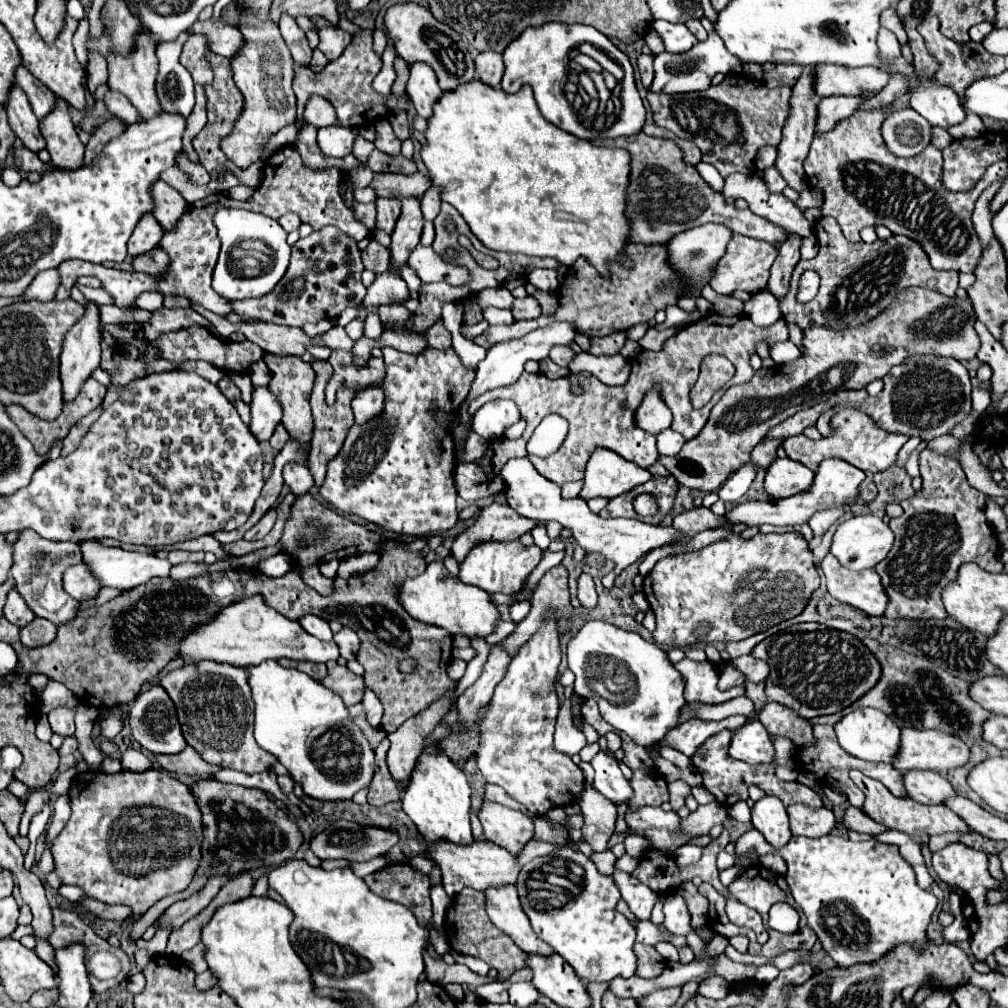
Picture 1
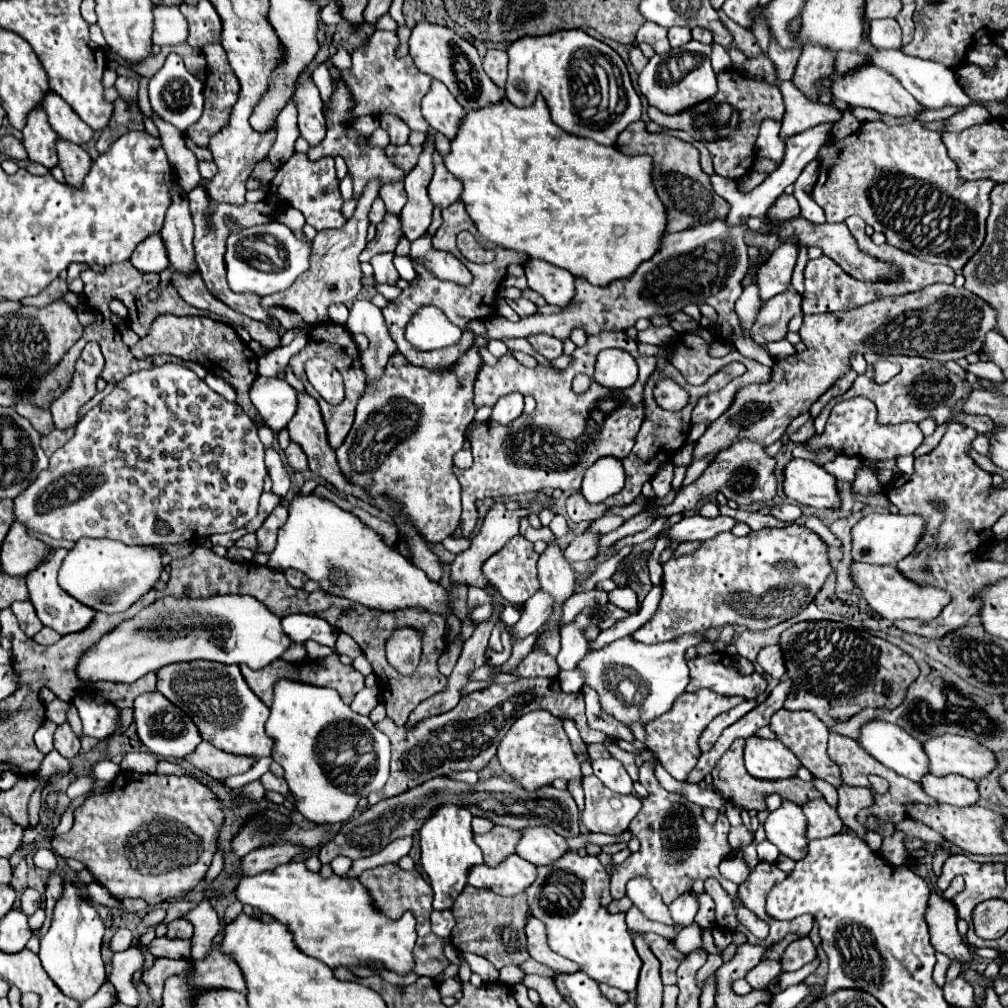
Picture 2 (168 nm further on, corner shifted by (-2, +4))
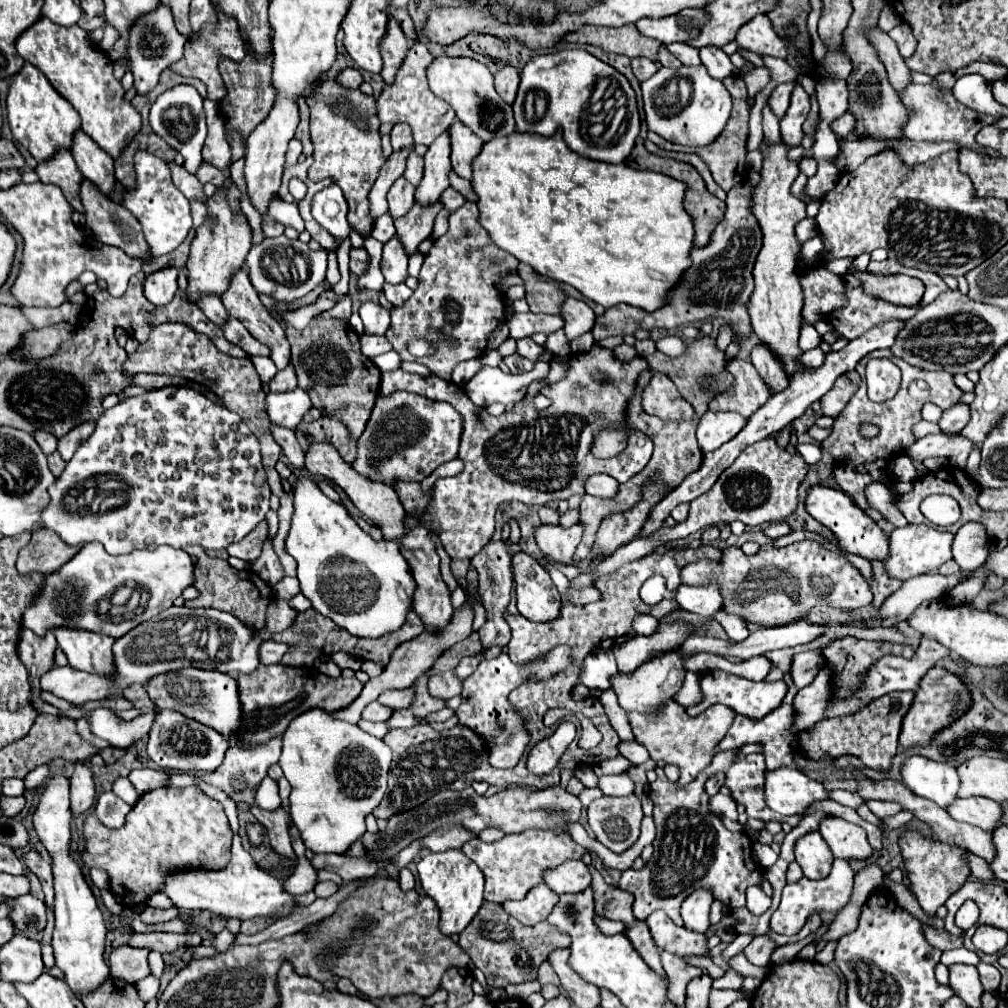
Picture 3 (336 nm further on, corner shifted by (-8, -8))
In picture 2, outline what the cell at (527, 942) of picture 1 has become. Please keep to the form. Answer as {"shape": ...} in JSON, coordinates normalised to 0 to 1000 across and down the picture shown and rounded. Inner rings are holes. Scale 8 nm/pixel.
{"shape":[[[526,910],[526,912],[524,912],[522,928],[524,928],[524,943],[526,943],[526,949],[530,949],[532,953],[540,955],[540,957],[546,959],[550,965],[571,965],[571,963],[575,963],[575,959],[571,959],[571,955],[567,955],[565,951],[556,949],[554,945],[550,945],[550,943],[544,939],[542,920],[540,920],[540,916],[534,914],[532,910]]]}

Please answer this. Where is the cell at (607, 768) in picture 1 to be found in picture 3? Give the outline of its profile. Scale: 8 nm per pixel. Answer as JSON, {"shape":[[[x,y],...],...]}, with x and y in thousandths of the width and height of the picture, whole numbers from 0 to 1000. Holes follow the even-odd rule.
{"shape":[[[597,769],[593,775],[593,781],[597,783],[599,789],[607,789],[607,791],[621,791],[627,789],[629,785],[629,777],[625,775],[623,769]]]}

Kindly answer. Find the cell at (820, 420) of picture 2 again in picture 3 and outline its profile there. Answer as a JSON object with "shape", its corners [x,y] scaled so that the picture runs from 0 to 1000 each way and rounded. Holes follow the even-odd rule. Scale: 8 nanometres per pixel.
{"shape":[[[879,348],[879,354],[887,358],[895,366],[895,384],[891,392],[885,398],[879,400],[867,400],[859,392],[859,380],[857,380],[857,370],[859,370],[859,360],[861,356],[855,356],[849,362],[849,368],[855,372],[855,382],[849,388],[849,392],[843,396],[839,406],[827,416],[827,422],[823,426],[823,432],[813,439],[819,449],[823,449],[831,459],[835,461],[859,461],[865,457],[871,457],[875,453],[883,453],[889,445],[893,443],[903,443],[907,439],[907,430],[905,424],[915,416],[915,402],[917,400],[929,400],[935,406],[942,406],[952,400],[956,388],[946,380],[946,372],[940,368],[917,368],[905,362],[899,362],[897,358],[889,356],[883,348]],[[855,422],[869,422],[873,428],[869,434],[855,434],[853,424]]]}

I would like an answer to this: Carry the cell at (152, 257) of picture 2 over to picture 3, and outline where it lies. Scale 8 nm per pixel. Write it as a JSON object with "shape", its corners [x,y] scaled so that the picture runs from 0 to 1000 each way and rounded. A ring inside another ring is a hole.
{"shape":[[[163,265],[155,271],[145,273],[143,277],[143,293],[153,303],[165,303],[175,293],[175,265]]]}

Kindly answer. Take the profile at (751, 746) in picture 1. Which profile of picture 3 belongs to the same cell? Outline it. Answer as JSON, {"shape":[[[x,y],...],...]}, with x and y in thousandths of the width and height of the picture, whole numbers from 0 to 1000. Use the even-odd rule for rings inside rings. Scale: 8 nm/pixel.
{"shape":[[[772,761],[760,765],[758,793],[760,799],[774,809],[796,807],[804,797],[819,793],[821,787],[813,775],[804,773],[792,763]]]}

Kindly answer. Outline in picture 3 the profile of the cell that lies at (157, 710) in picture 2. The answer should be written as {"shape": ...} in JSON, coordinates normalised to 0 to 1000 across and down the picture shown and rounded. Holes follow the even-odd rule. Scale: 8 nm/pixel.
{"shape":[[[161,703],[155,707],[155,713],[147,727],[147,751],[161,763],[208,767],[220,757],[220,749],[224,747],[224,743],[224,733],[220,733],[220,729],[214,729],[212,723],[169,703]]]}

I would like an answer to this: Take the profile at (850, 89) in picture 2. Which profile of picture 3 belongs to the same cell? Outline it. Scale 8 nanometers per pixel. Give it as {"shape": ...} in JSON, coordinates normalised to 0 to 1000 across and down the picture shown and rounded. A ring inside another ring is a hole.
{"shape":[[[901,82],[895,90],[891,90],[891,96],[895,100],[895,104],[901,110],[901,116],[895,124],[895,132],[901,138],[919,138],[919,140],[948,140],[954,146],[962,146],[962,148],[972,148],[966,140],[968,132],[974,128],[976,120],[978,122],[986,122],[988,118],[982,114],[972,114],[960,106],[956,106],[954,102],[950,102],[944,92],[940,90],[940,94],[927,94],[927,86],[921,84],[911,84],[911,82]]]}

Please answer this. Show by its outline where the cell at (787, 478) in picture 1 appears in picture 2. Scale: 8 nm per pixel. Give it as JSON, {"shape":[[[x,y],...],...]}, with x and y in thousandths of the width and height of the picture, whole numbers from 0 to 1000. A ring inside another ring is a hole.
{"shape":[[[786,455],[778,465],[778,489],[790,499],[808,505],[833,505],[835,501],[829,475],[815,461],[800,455]]]}

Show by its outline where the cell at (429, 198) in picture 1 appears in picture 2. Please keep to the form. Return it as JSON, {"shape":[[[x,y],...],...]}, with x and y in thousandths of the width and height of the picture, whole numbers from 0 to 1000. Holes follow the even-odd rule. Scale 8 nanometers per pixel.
{"shape":[[[433,150],[431,152],[433,156],[433,170],[431,170],[431,176],[429,176],[429,182],[425,186],[425,193],[429,197],[429,201],[437,207],[448,203],[450,199],[456,197],[458,193],[458,182],[442,168],[442,164],[438,162],[438,156],[437,152]]]}

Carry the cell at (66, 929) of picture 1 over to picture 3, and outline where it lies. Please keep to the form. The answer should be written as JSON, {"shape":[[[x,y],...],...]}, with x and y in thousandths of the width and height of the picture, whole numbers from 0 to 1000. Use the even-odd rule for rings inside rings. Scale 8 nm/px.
{"shape":[[[30,842],[26,848],[26,856],[28,860],[38,868],[40,876],[42,876],[42,882],[44,882],[44,888],[46,888],[46,898],[52,900],[54,898],[54,870],[52,870],[52,858],[46,856],[40,846],[36,842]]]}

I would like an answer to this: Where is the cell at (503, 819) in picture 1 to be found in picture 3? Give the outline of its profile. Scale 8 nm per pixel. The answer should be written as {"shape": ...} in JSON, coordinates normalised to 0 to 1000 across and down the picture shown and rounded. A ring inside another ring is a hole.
{"shape":[[[562,852],[558,858],[540,864],[540,876],[550,886],[573,886],[585,878],[587,870],[575,852]]]}

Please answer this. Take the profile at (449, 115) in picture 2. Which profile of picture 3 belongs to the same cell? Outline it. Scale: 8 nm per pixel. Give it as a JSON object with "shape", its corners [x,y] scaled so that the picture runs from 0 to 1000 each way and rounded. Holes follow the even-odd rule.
{"shape":[[[450,120],[444,126],[444,134],[448,140],[448,168],[456,176],[466,178],[466,162],[478,148],[478,138],[474,138],[474,134],[470,134],[470,130],[466,130],[458,120]]]}

